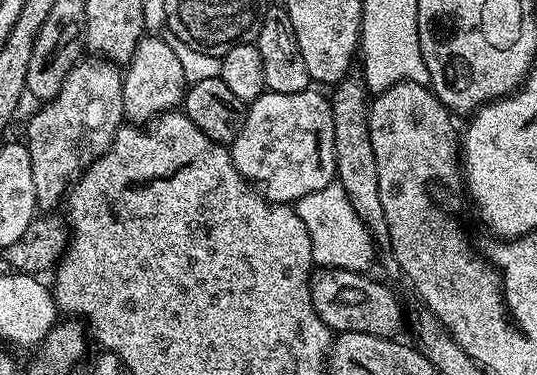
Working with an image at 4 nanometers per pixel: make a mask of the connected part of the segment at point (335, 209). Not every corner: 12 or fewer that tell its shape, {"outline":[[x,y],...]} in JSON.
{"outline":[[338,182],[296,201],[313,263],[365,272],[373,236]]}

